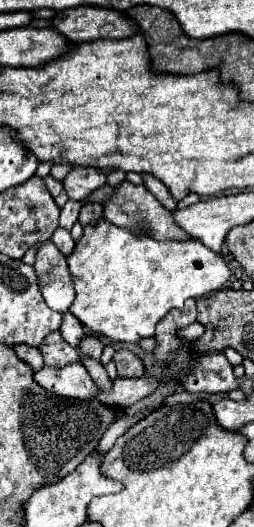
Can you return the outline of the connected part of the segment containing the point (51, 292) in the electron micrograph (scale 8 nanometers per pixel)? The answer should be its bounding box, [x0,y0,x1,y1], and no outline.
[35,242,75,312]

